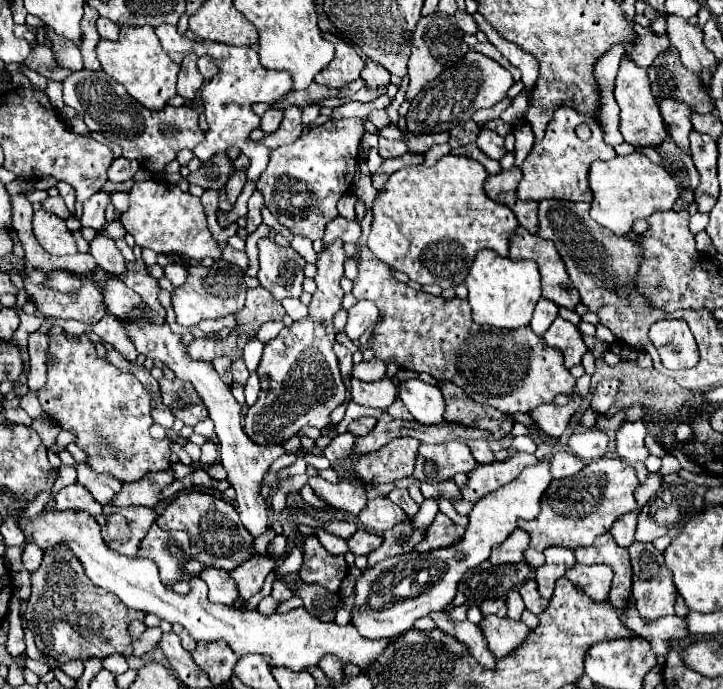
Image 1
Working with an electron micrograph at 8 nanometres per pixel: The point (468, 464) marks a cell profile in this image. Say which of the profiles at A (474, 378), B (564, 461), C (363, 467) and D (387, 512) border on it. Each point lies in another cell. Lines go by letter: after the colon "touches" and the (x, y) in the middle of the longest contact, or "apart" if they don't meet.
A: apart
B: apart
C: touches (415, 459)
D: apart

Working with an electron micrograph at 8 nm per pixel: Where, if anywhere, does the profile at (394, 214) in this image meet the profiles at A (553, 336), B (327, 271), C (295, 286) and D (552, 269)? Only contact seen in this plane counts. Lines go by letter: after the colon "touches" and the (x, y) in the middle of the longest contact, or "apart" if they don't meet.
A: apart
B: apart
C: apart
D: touches (509, 241)

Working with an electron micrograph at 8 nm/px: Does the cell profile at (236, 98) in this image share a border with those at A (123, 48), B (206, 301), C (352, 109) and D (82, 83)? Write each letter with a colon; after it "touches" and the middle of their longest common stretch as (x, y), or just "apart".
A: touches (160, 42)
B: apart
C: apart
D: touches (200, 142)

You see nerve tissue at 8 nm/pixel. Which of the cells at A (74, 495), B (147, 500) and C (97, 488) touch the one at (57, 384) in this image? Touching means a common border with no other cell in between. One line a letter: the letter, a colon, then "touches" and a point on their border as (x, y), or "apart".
A: apart
B: touches (145, 475)
C: touches (104, 472)

